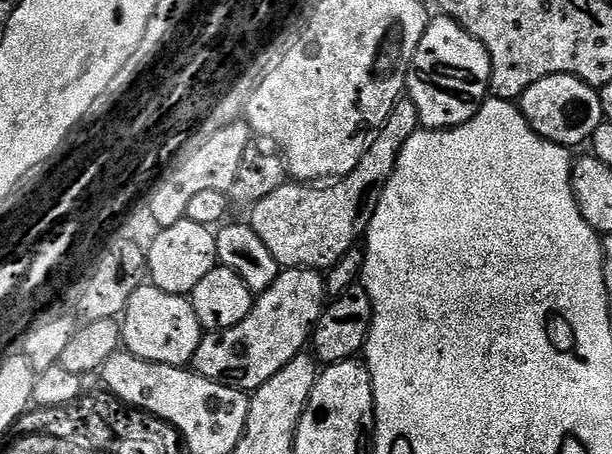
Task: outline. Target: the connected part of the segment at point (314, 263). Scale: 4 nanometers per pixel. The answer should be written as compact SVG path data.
M409 97L398 100L386 124L371 138L356 169L329 185L307 185L287 181L276 193L268 193L248 211L250 228L264 241L279 268L308 267L319 273L334 267L365 236L386 183L396 169L398 152L404 149L420 124L416 105Z

